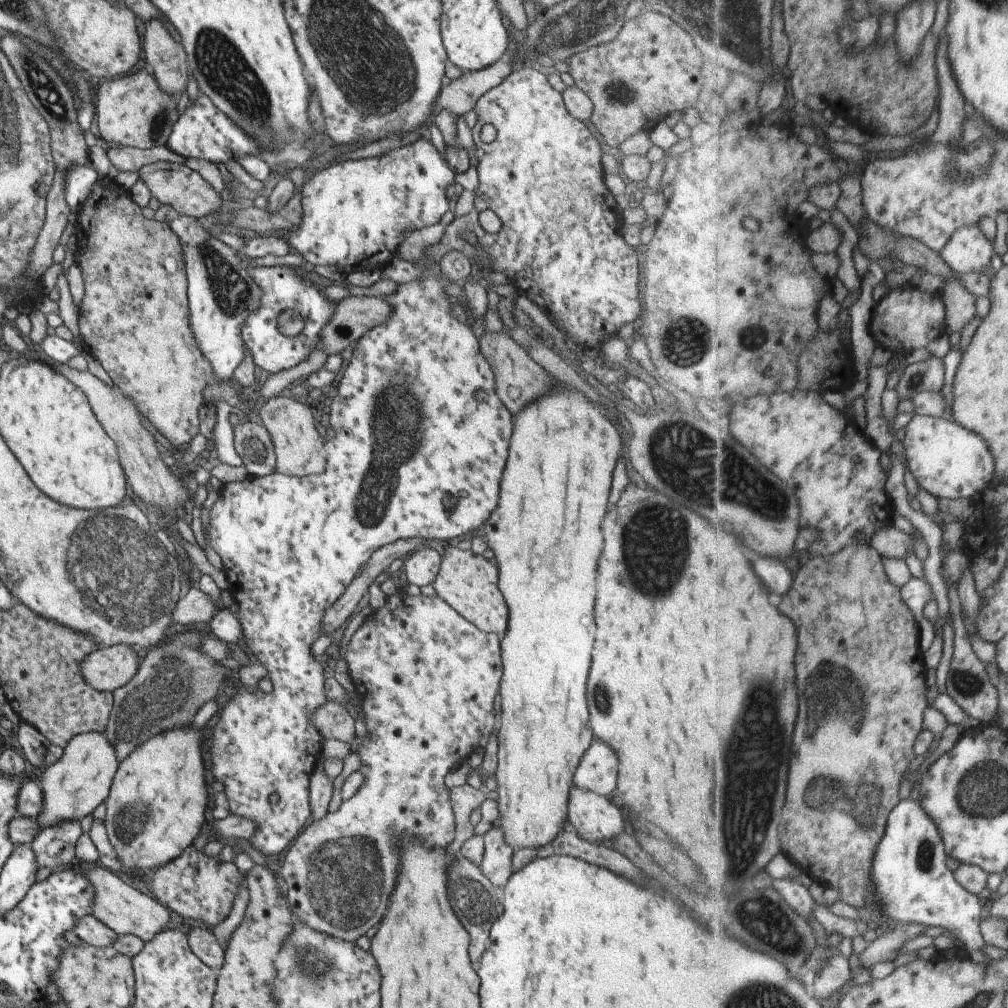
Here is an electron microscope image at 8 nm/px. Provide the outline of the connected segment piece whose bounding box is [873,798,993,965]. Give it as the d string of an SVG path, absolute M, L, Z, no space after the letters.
M907 798L902 801L895 809L894 812L890 815L890 824L887 827L887 833L885 839L882 840L880 847L877 850L876 856L876 864L873 866L873 882L875 883L875 892L876 896L879 897L881 902L881 906L883 910L887 913L887 915L894 920L901 920L906 923L920 923L928 926L938 926L938 928L945 928L946 930L950 930L957 938L962 940L968 949L968 957L972 958L972 960L979 963L986 963L987 965L991 965L993 960L988 958L984 952L982 952L982 948L984 948L985 936L982 932L982 921L984 919L984 904L982 904L982 900L977 894L970 892L967 888L964 888L960 882L958 882L956 873L950 870L950 866L948 866L948 855L949 849L946 846L945 838L942 836L941 830L938 828L937 822L933 819L933 817L929 814L928 809L925 808L924 804L920 801L914 802L911 798Z

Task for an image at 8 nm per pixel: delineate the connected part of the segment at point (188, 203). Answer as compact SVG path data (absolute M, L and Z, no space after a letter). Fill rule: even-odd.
M158 161L143 166L138 171L140 180L146 183L151 192L154 206L171 204L180 215L198 219L207 214L214 214L214 212L218 212L220 206L222 206L222 201L225 199L223 193L218 193L198 171L190 169L185 163Z

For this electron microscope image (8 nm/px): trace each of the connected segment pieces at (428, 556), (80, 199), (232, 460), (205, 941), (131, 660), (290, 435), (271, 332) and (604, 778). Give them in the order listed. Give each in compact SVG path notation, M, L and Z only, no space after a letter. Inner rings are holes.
M427 546L406 556L402 568L406 582L419 587L433 584L441 567L441 557L436 549Z
M73 165L67 171L65 199L71 211L78 212L90 194L92 185L98 181L98 173L93 166Z
M216 403L217 405L217 422L214 428L214 439L216 455L219 456L219 462L229 464L230 466L242 466L243 460L236 452L233 443L233 427L228 422L228 416L231 414L233 407L226 403Z
M196 928L187 934L188 945L195 956L206 967L212 968L215 972L219 972L225 964L225 950L218 944L215 933L212 929Z
M126 645L99 648L81 663L83 679L99 691L116 690L134 678L141 655Z
M285 392L267 399L260 408L260 418L270 433L275 448L275 468L279 473L295 476L317 475L325 469L325 439L316 430L310 405L309 401Z
M288 265L249 267L250 276L260 287L261 299L258 308L249 314L241 328L243 344L250 349L255 364L270 375L294 368L321 342L320 333L334 316L337 302L322 293L322 286L316 286L298 274ZM284 310L298 310L305 328L296 336L285 336L278 329L278 318Z
M593 739L577 766L574 785L608 796L616 788L616 776L618 776L616 752L608 744Z

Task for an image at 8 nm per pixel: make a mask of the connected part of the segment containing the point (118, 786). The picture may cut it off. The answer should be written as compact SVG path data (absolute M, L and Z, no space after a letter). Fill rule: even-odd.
M188 723L154 735L121 760L109 795L104 800L107 806L104 822L110 842L117 852L118 863L122 863L123 867L135 876L178 858L200 835L208 802L212 801L212 792L206 782L206 767L202 759L202 742L202 728L191 728Z

